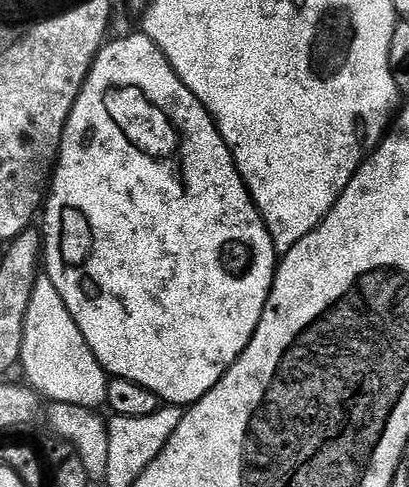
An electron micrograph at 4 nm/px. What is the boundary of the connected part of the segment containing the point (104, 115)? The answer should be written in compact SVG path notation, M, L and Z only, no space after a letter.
M135 31L127 37L107 40L90 68L90 74L82 85L80 95L70 112L62 146L58 152L58 164L54 166L48 196L44 201L44 273L52 287L64 299L64 307L76 319L80 335L88 343L92 355L101 363L111 378L128 379L158 397L167 405L189 407L208 395L216 383L220 383L227 371L238 362L238 356L246 350L254 338L256 327L262 318L264 307L274 285L274 271L280 260L274 252L274 244L266 225L258 214L258 208L250 200L250 192L234 166L230 148L224 143L213 117L184 87L168 59L145 33Z

